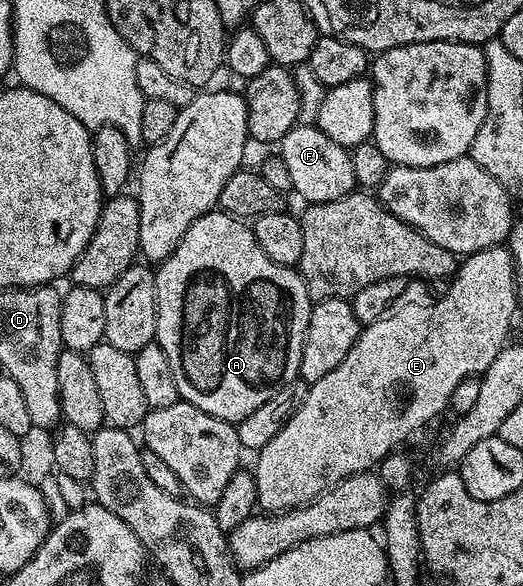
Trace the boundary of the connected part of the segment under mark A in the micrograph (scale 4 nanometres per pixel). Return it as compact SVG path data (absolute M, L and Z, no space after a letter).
M209 215L199 217L182 235L182 243L169 257L159 262L156 273L156 302L158 303L158 327L156 328L155 344L166 351L166 359L170 359L170 371L174 371L174 383L178 383L178 391L183 400L191 402L194 407L206 411L226 421L239 422L240 418L250 415L254 407L262 407L266 399L274 391L278 391L288 380L297 376L302 363L302 347L304 346L304 328L310 323L313 302L304 291L303 280L298 279L295 272L287 265L273 265L269 257L265 257L261 249L256 248L256 237L250 232L249 226L242 223L241 218L227 215Z

